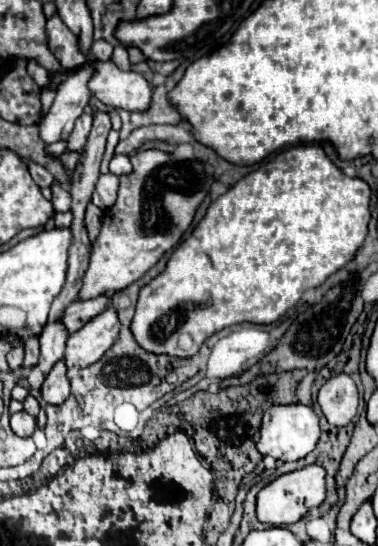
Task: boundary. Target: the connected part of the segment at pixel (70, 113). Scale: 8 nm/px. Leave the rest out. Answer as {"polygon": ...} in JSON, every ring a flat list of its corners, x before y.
{"polygon":[[84,66,80,72,64,78,64,82,58,86,52,108,38,122,40,138,44,144,68,140,76,118,82,114,84,106,90,100,88,80,92,72,94,70,90,66]]}

